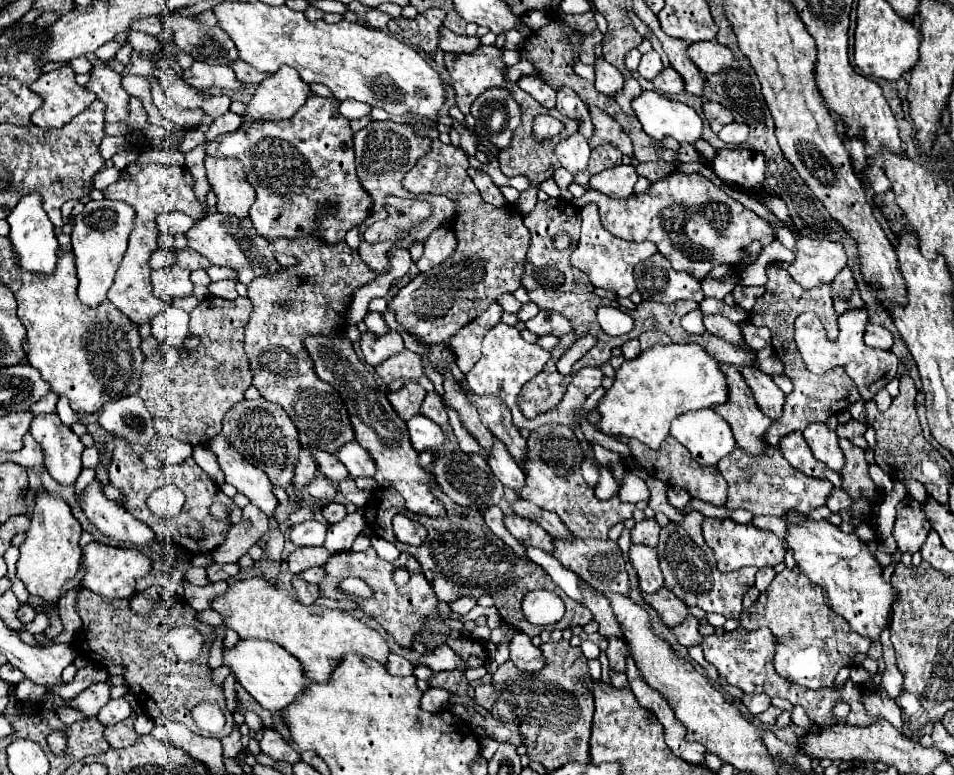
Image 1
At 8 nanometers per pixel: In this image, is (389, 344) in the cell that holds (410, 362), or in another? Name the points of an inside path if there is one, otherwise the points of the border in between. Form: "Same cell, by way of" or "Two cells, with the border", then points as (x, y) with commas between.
Two cells, with the border (374, 367), (406, 349)

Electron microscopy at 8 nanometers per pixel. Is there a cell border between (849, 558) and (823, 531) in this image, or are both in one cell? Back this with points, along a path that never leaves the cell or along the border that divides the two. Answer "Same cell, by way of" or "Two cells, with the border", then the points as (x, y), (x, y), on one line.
Same cell, by way of (841, 549)

